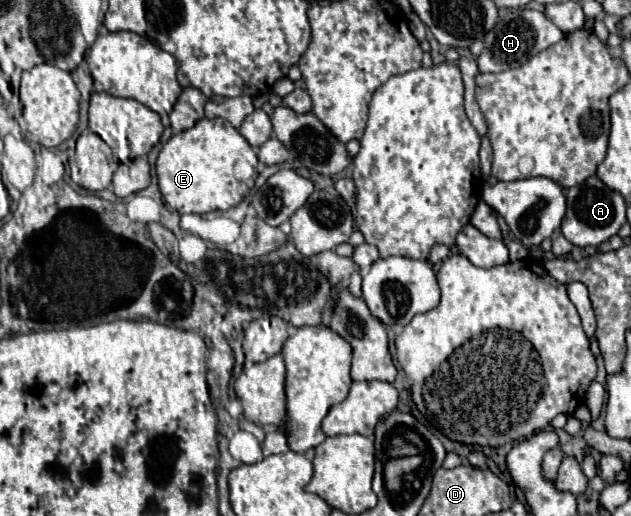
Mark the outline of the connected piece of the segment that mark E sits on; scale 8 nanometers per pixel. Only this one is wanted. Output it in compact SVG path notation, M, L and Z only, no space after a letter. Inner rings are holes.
M200 120L194 128L174 134L156 160L158 186L166 206L178 214L206 214L240 204L256 180L256 152L226 120Z

